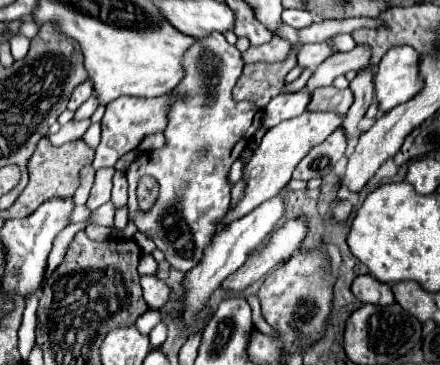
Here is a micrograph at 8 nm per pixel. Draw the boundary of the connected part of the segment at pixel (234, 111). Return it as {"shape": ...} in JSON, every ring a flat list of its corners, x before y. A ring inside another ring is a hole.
{"shape":[[213,32,207,38,197,38,195,44,185,52,183,58,183,80,175,86,175,90,169,92,173,94,171,108,167,112,167,128,165,128,165,146,159,150,149,150,149,160,143,162,139,168,129,168,127,170,127,180,129,180,129,220,141,230,147,238,155,242,155,246,165,254,165,260,181,270,187,272,195,260,199,260,199,252,207,246,207,240,211,240,211,232,215,232,215,220,227,212,229,202,231,202,231,182,229,182,229,170,231,164,239,158,239,154,247,146,247,136,253,136,261,128,261,118,263,110,249,102,237,102,231,96,231,90,241,76,245,62,241,58,241,52,227,44,223,34],[143,176,151,176,159,182,159,198,155,204,149,208,149,212,141,212,137,204,137,182]]}

